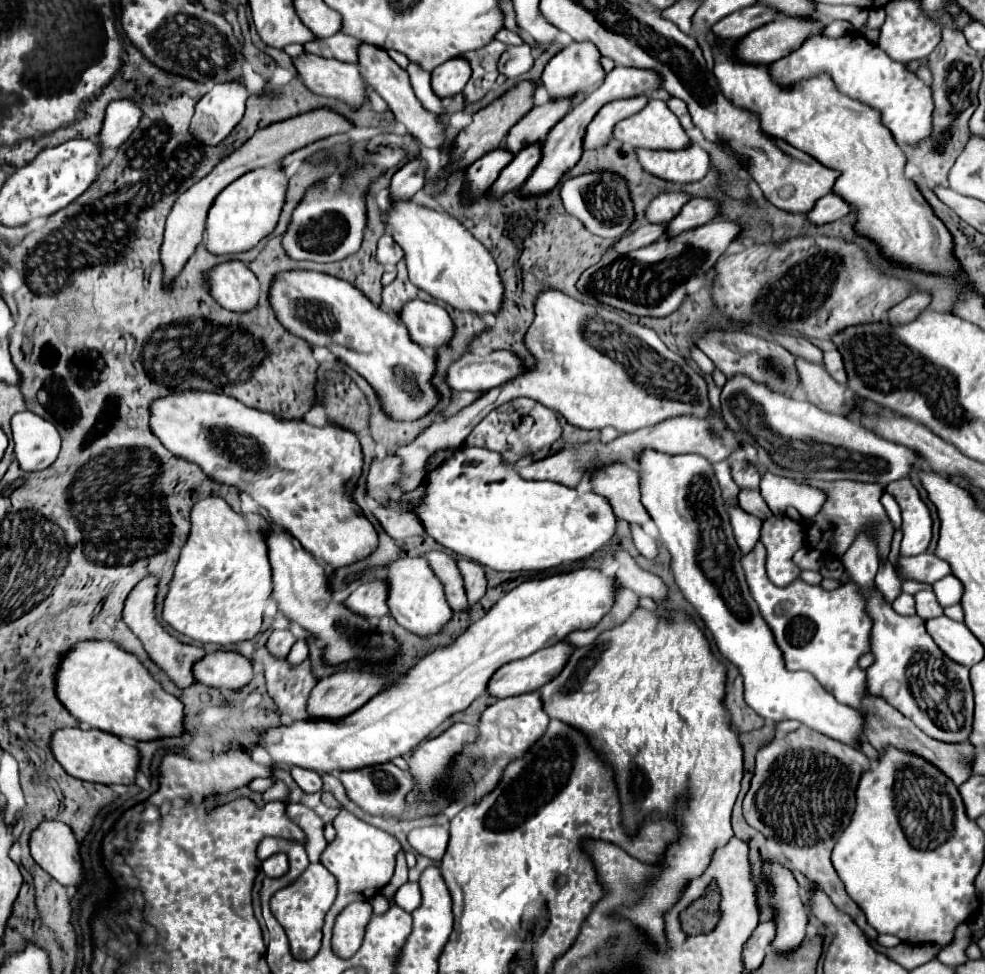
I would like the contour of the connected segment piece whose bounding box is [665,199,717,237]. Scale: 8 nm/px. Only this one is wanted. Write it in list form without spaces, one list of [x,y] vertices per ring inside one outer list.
[[[691,199],[689,203],[685,203],[679,215],[669,221],[669,231],[665,231],[665,237],[675,237],[683,231],[711,221],[713,217],[717,217],[717,203],[713,203],[711,199]]]

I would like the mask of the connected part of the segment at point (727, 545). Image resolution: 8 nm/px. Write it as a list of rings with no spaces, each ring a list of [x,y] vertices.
[[[645,451],[639,461],[641,501],[659,529],[661,541],[671,553],[671,569],[683,597],[713,633],[717,649],[745,679],[745,701],[765,721],[797,719],[807,727],[831,735],[843,743],[857,743],[863,735],[861,715],[837,703],[811,673],[789,671],[783,651],[777,647],[765,623],[741,567],[741,549],[733,539],[729,513],[715,483],[713,467],[701,455],[665,455]]]

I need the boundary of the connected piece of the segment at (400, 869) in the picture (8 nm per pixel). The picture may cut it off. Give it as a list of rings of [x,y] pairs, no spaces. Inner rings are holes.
[[[399,851],[397,853],[397,869],[395,869],[395,875],[391,877],[391,881],[383,887],[383,895],[385,897],[393,897],[393,893],[403,885],[407,881],[407,863],[405,863],[405,855],[403,855],[403,851]]]

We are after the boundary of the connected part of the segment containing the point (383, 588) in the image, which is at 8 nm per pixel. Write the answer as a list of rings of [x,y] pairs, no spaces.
[[[365,581],[345,599],[345,605],[351,611],[361,613],[365,617],[381,617],[389,613],[385,599],[387,599],[387,585],[383,581]]]

